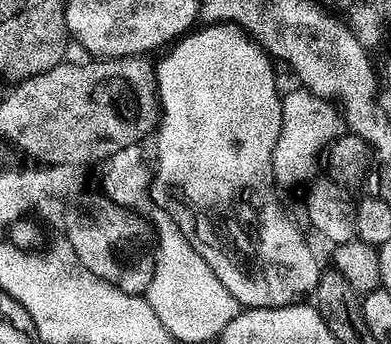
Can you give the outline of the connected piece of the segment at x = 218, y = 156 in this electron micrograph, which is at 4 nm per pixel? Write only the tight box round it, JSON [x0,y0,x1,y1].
[150,23,320,308]

